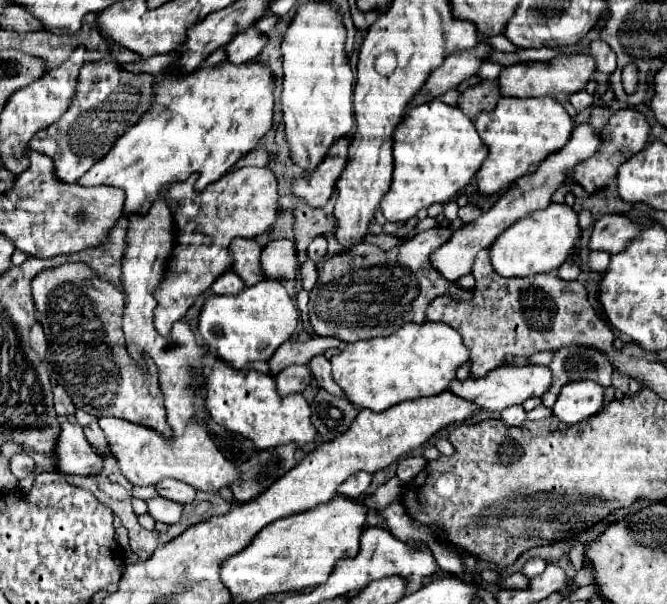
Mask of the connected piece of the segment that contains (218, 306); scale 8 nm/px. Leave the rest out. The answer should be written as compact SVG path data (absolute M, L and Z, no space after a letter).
M261 280L255 286L245 286L237 296L211 296L207 298L207 302L201 308L199 314L199 332L203 336L203 342L209 350L209 354L217 354L217 358L225 360L227 364L231 364L231 368L241 370L247 362L255 362L255 360L263 360L267 362L273 352L291 338L291 334L297 328L297 308L293 304L293 300L289 298L287 290L277 282L277 280Z

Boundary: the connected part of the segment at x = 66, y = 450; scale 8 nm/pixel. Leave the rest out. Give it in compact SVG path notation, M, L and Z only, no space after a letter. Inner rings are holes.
M61 420L61 432L55 442L55 470L67 476L73 474L99 474L101 472L101 460L95 448L87 444L87 438L83 436L83 428L79 424L71 424L67 420Z

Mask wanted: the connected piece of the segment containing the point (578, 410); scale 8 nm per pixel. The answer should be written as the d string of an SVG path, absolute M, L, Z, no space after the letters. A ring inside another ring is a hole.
M581 380L563 386L557 402L553 404L553 416L563 424L579 424L581 420L597 414L603 406L603 388L591 380Z

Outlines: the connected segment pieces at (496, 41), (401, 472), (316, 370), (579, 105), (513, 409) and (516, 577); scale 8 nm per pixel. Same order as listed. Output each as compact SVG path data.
M501 34L495 36L495 38L491 38L491 40L487 40L487 42L493 44L493 48L499 50L499 52L517 52L517 48L515 48L507 38L503 38Z
M407 456L407 458L401 458L397 464L399 464L397 466L399 480L401 482L409 482L409 480L413 480L419 474L419 470L423 470L427 460L423 456Z
M323 354L313 356L309 362L309 368L311 368L311 372L313 372L313 376L321 388L325 388L327 392L331 392L335 396L343 396L343 392L339 392L339 386L335 384L335 380L331 376L331 364Z
M579 90L579 92L575 92L575 94L569 96L569 102L571 102L571 106L579 112L579 110L583 110L583 108L587 108L587 106L593 104L593 96L587 94L585 90Z
M509 406L501 412L501 420L509 426L519 426L525 420L525 410L523 406Z
M511 574L511 576L505 576L497 582L499 588L527 588L527 578L523 574Z

